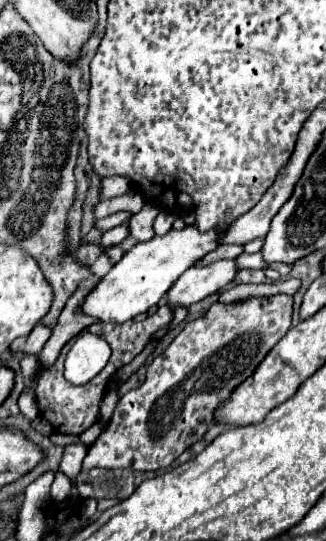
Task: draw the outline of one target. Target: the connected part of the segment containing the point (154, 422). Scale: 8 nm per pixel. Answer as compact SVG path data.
M290 295L214 303L202 317L186 323L168 349L148 365L146 381L116 403L106 429L88 447L82 469L166 469L182 451L202 439L214 409L254 373L266 353L290 329L290 321Z

